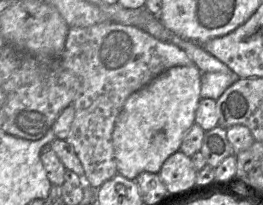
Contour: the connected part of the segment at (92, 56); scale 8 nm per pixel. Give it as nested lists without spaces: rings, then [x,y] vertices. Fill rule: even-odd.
[[[103,22],[88,27],[71,27],[68,30],[65,47],[60,58],[63,67],[79,79],[80,87],[79,94],[72,103],[75,116],[65,141],[73,147],[79,158],[84,168],[88,185],[98,189],[105,181],[118,173],[114,157],[112,133],[126,99],[169,68],[195,64],[177,46],[160,41],[144,30],[132,25]]]

